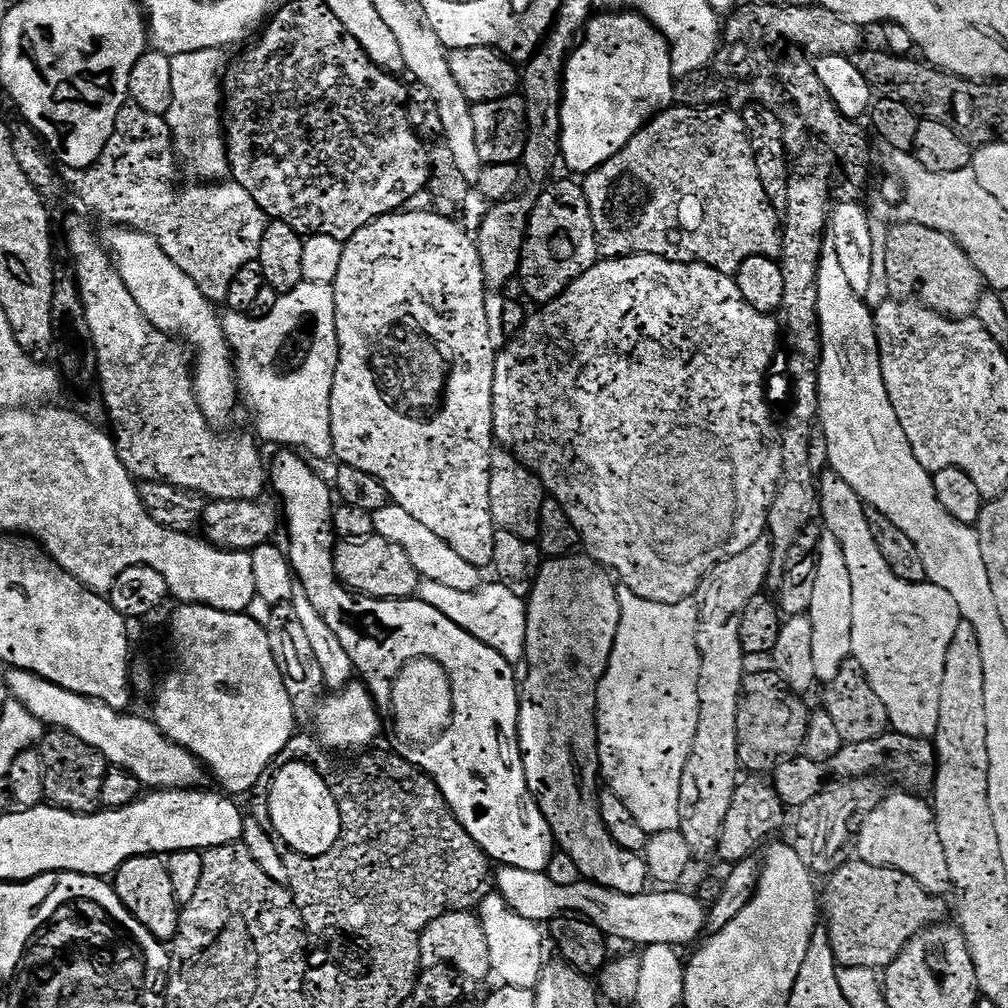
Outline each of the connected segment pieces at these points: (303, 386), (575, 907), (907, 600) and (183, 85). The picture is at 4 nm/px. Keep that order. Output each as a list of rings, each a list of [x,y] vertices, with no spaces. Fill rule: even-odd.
[[[305,282],[293,292],[283,293],[274,310],[264,318],[252,320],[245,313],[225,311],[222,323],[224,334],[228,338],[228,347],[231,348],[234,357],[234,371],[239,391],[243,399],[244,396],[248,399],[253,414],[260,419],[259,439],[269,440],[272,444],[280,444],[276,446],[287,446],[292,450],[308,448],[307,455],[317,456],[320,460],[326,459],[327,456],[331,457],[333,450],[330,434],[330,390],[334,370],[338,366],[338,334],[334,318],[334,290],[331,284]],[[300,316],[312,316],[312,320],[316,320],[316,348],[312,348],[312,356],[308,356],[308,364],[304,364],[304,368],[300,368],[296,376],[276,376],[276,372],[272,372],[272,360],[276,360],[276,348],[280,348],[280,344],[284,344],[284,336],[288,336],[288,332],[292,332],[292,328],[300,324]]]
[[[503,866],[495,869],[494,888],[514,911],[522,914],[522,918],[551,922],[557,916],[575,914],[598,926],[598,930],[602,930],[605,936],[613,941],[625,940],[628,944],[681,946],[680,944],[693,943],[692,945],[695,945],[701,939],[700,931],[703,933],[706,928],[706,908],[691,891],[645,890],[642,894],[631,896],[618,894],[614,890],[591,882],[558,886],[555,882],[550,882],[547,872],[518,870]]]
[[[828,470],[819,477],[818,516],[824,519],[827,535],[838,538],[850,570],[854,594],[851,659],[860,663],[874,694],[882,698],[891,731],[919,740],[935,737],[946,654],[961,622],[958,602],[942,586],[906,582],[886,566],[886,558],[870,534],[864,501],[837,472]]]
[[[218,48],[194,50],[194,54],[178,54],[172,57],[170,71],[174,77],[174,102],[166,117],[172,135],[172,146],[176,159],[182,165],[182,172],[197,176],[200,182],[220,182],[229,175],[228,145],[224,142],[222,123],[222,73],[226,67],[225,53]]]

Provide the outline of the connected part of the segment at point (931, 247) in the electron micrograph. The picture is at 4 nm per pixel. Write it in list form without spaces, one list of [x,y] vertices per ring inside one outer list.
[[[894,224],[889,227],[886,278],[890,282],[890,297],[915,300],[953,318],[971,317],[978,306],[978,298],[986,290],[980,272],[954,237],[918,224]]]

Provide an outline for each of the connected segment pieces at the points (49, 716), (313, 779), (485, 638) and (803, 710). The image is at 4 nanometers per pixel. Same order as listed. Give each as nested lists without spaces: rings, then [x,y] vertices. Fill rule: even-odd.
[[[13,668],[7,673],[6,681],[11,699],[18,701],[34,718],[38,718],[44,725],[51,726],[56,730],[63,730],[82,738],[90,746],[94,746],[104,755],[109,765],[124,768],[134,778],[138,778],[141,786],[148,790],[167,790],[170,788],[190,788],[199,789],[200,784],[206,780],[206,769],[197,760],[194,754],[190,754],[182,746],[170,742],[160,732],[160,728],[151,719],[143,720],[140,716],[128,716],[124,712],[115,712],[110,706],[106,706],[101,700],[91,700],[85,696],[74,694],[70,690],[62,690],[54,686],[48,680],[43,680],[41,676],[36,676],[32,672],[24,672],[20,668]]]
[[[307,761],[288,763],[275,774],[269,790],[269,816],[277,839],[304,857],[329,853],[341,836],[341,811],[331,783]]]
[[[421,579],[418,599],[434,606],[434,610],[442,610],[454,626],[462,626],[478,642],[490,646],[490,650],[498,650],[506,662],[513,666],[525,659],[526,628],[528,606],[525,597],[514,594],[514,590],[506,590],[499,582],[481,583],[473,592],[454,590],[450,586],[442,586],[438,582]]]
[[[749,671],[742,682],[742,690],[738,698],[738,758],[741,769],[748,774],[764,774],[775,769],[781,760],[795,756],[804,747],[810,708],[803,704],[804,700],[788,688],[779,673]]]

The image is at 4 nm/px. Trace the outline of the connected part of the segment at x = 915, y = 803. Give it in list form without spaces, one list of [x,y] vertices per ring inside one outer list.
[[[896,790],[893,796],[885,795],[879,806],[860,821],[854,852],[870,866],[893,868],[914,878],[931,896],[944,898],[952,891],[950,866],[946,866],[946,850],[942,850],[942,838],[938,838],[936,814],[931,803],[919,795],[903,790]]]

